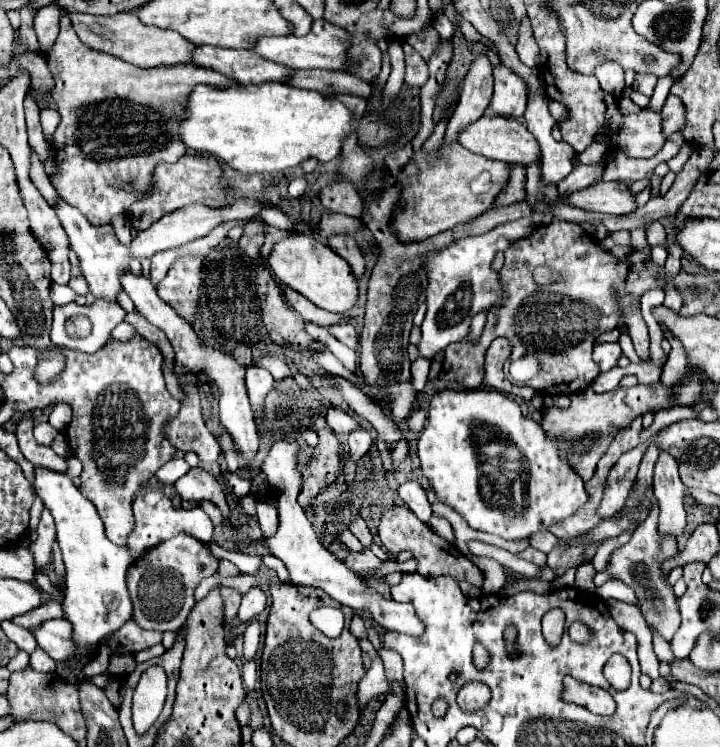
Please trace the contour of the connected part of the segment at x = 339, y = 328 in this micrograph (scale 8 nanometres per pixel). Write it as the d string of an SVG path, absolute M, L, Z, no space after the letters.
M342 321L338 325L330 325L328 333L332 337L336 337L340 343L344 343L350 349L358 349L358 337L356 337L356 329L354 325L350 325L348 321Z

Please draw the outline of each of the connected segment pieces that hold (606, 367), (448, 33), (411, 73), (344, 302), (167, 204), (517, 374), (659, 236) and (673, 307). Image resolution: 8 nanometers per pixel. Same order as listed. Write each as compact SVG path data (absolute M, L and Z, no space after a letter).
M598 343L594 345L592 358L600 371L610 371L612 367L618 365L618 359L622 355L622 349L618 343Z
M443 13L435 19L434 27L443 39L451 39L455 34L455 26Z
M402 41L402 49L404 49L404 55L406 55L406 77L404 77L404 81L408 85L422 87L428 81L428 65L426 65L426 61L406 41Z
M310 233L290 235L276 243L272 255L268 257L268 267L280 283L296 289L314 305L330 313L346 313L358 301L358 281L352 275L350 265L346 265L346 261L338 257L338 253L334 253L328 245L320 243Z
M184 155L176 163L158 163L154 167L154 177L152 177L152 189L146 199L146 203L134 203L130 207L128 219L138 231L148 229L154 221L158 221L160 215L170 213L182 205L201 201L210 207L220 207L226 203L226 189L222 185L222 167L216 157L210 155Z
M528 353L528 355L520 357L518 361L512 361L512 365L510 365L510 375L520 385L526 385L538 373L540 373L540 361L538 361L538 357L534 353Z
M652 223L647 228L646 239L650 246L662 245L662 247L668 250L665 229L661 223Z
M672 289L672 291L666 291L664 307L668 307L668 309L670 309L670 311L674 311L674 313L678 313L678 311L680 311L680 307L682 307L682 297L680 297L678 293L674 293L674 289Z

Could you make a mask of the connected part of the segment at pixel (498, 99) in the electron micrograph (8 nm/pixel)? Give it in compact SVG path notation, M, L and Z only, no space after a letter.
M502 63L494 65L494 97L490 109L496 115L520 119L526 111L526 101L528 87L522 77Z

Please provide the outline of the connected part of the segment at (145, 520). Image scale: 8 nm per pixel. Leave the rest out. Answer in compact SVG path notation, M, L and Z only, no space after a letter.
M142 487L134 501L132 501L132 509L134 509L134 519L136 519L136 525L132 529L132 533L128 535L128 549L130 549L130 555L132 555L132 561L138 561L140 557L144 557L148 553L148 549L156 547L158 543L166 541L166 539L172 539L176 537L178 533L186 533L202 543L208 543L212 539L212 531L214 531L214 525L210 521L210 517L200 509L200 507L194 507L194 509L178 509L172 505L170 497L166 497L160 489L154 489L154 487Z

